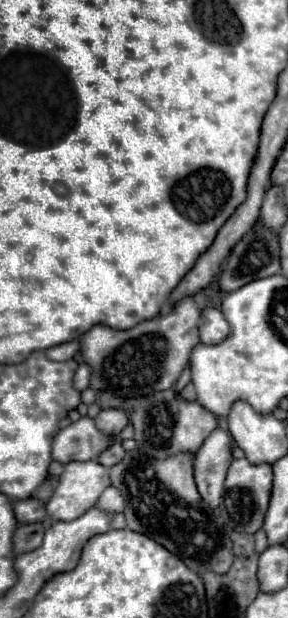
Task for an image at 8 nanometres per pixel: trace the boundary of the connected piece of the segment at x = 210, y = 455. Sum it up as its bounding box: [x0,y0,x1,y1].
[193,427,233,509]

